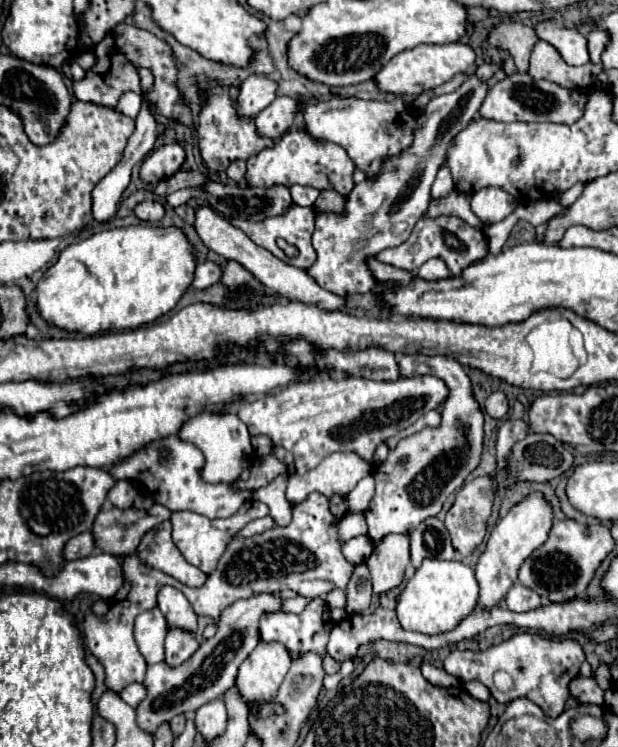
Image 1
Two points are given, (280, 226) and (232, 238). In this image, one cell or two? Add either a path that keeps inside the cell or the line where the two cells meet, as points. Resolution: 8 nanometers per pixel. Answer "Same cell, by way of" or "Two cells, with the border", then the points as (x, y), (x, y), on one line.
Two cells, with the border (230, 219), (230, 222), (236, 228), (243, 230), (252, 242), (269, 250), (269, 253), (274, 254), (276, 258), (284, 260), (286, 264), (291, 265)

